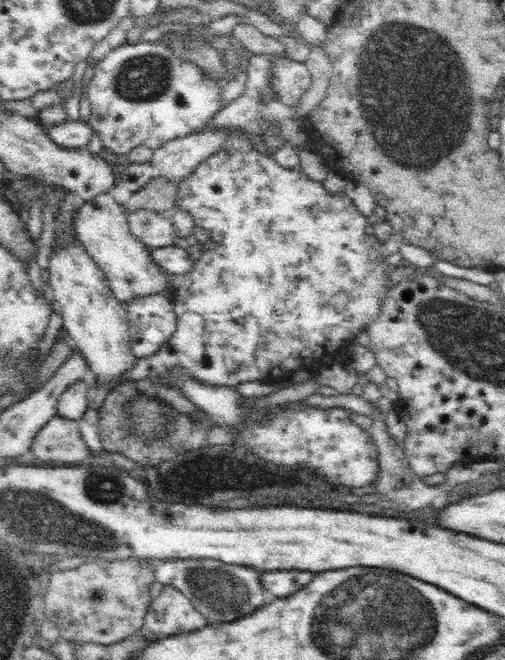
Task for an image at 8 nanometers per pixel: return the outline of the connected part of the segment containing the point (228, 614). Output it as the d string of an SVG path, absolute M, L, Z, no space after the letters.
M212 559L156 560L154 568L155 578L183 594L208 625L240 620L269 600L260 586L260 572L253 568Z

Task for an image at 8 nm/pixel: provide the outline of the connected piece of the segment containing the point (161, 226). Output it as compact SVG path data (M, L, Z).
M154 209L127 210L126 225L128 225L128 234L130 238L142 242L144 248L148 250L175 244L173 220L170 214L159 214Z

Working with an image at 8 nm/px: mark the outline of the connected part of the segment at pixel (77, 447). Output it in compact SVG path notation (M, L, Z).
M60 414L53 416L36 434L30 454L36 454L36 458L42 462L56 460L62 464L96 461L99 455L88 447L80 431L79 419Z

